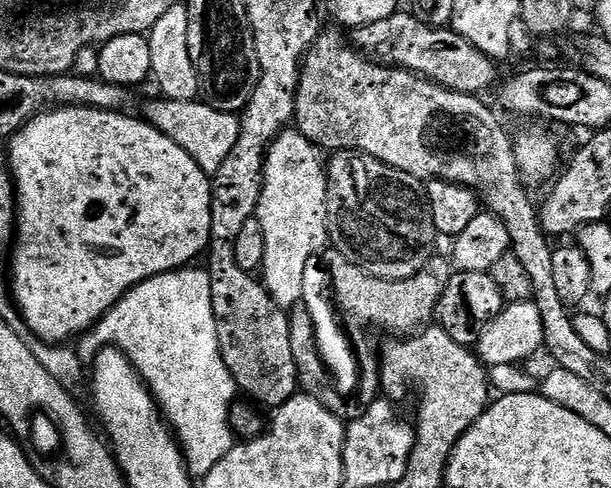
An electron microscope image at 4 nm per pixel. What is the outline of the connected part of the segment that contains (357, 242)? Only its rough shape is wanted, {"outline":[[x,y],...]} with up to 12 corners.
{"outline":[[362,151],[327,160],[328,242],[409,279],[438,241],[421,180]]}

